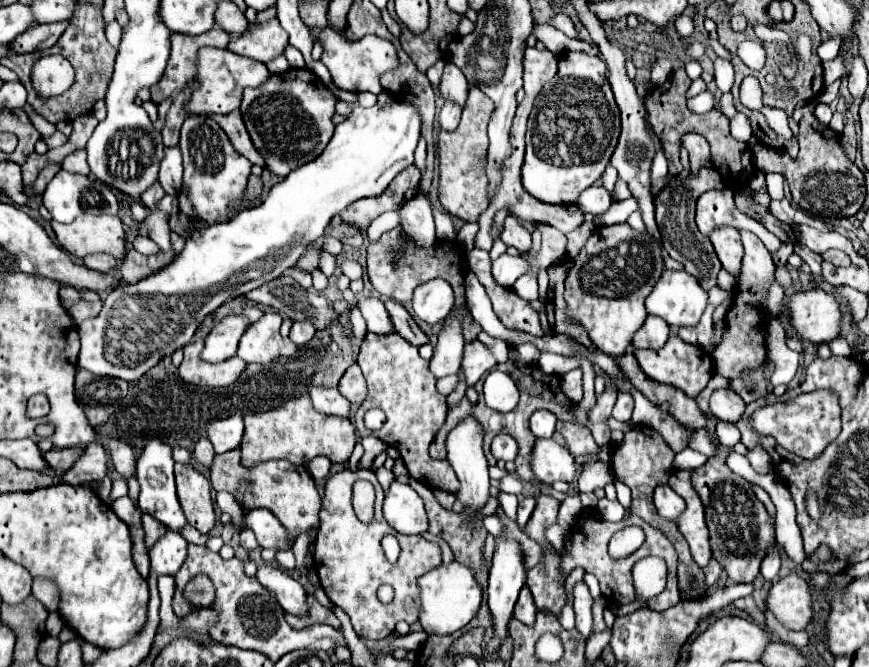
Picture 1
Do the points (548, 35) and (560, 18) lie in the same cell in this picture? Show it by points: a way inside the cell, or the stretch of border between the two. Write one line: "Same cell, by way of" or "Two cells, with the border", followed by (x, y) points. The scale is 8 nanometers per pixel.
Two cells, with the border (548, 23), (549, 25), (551, 25), (551, 27), (555, 27), (555, 29), (558, 29), (559, 31), (565, 33), (567, 37), (578, 40), (580, 39)

